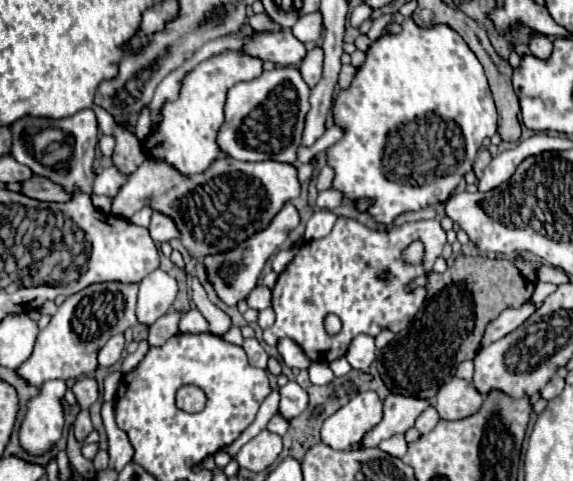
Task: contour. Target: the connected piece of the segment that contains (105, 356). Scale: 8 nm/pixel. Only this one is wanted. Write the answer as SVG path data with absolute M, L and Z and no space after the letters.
M116 334L116 336L112 336L112 338L102 346L102 350L98 352L98 362L100 362L100 366L102 366L102 368L114 366L114 364L120 360L122 352L124 352L124 334Z

